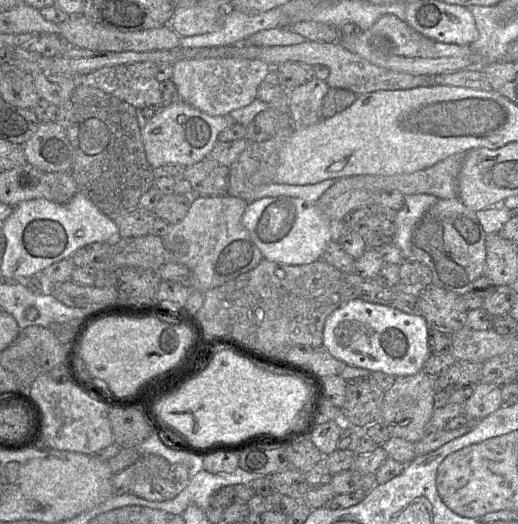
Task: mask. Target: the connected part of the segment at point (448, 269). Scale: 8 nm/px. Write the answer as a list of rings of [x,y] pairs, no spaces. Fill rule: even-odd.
[[[459,197],[438,199],[413,226],[413,257],[430,267],[433,284],[463,295],[472,291],[474,282],[485,275],[486,236],[476,212],[467,208]]]

